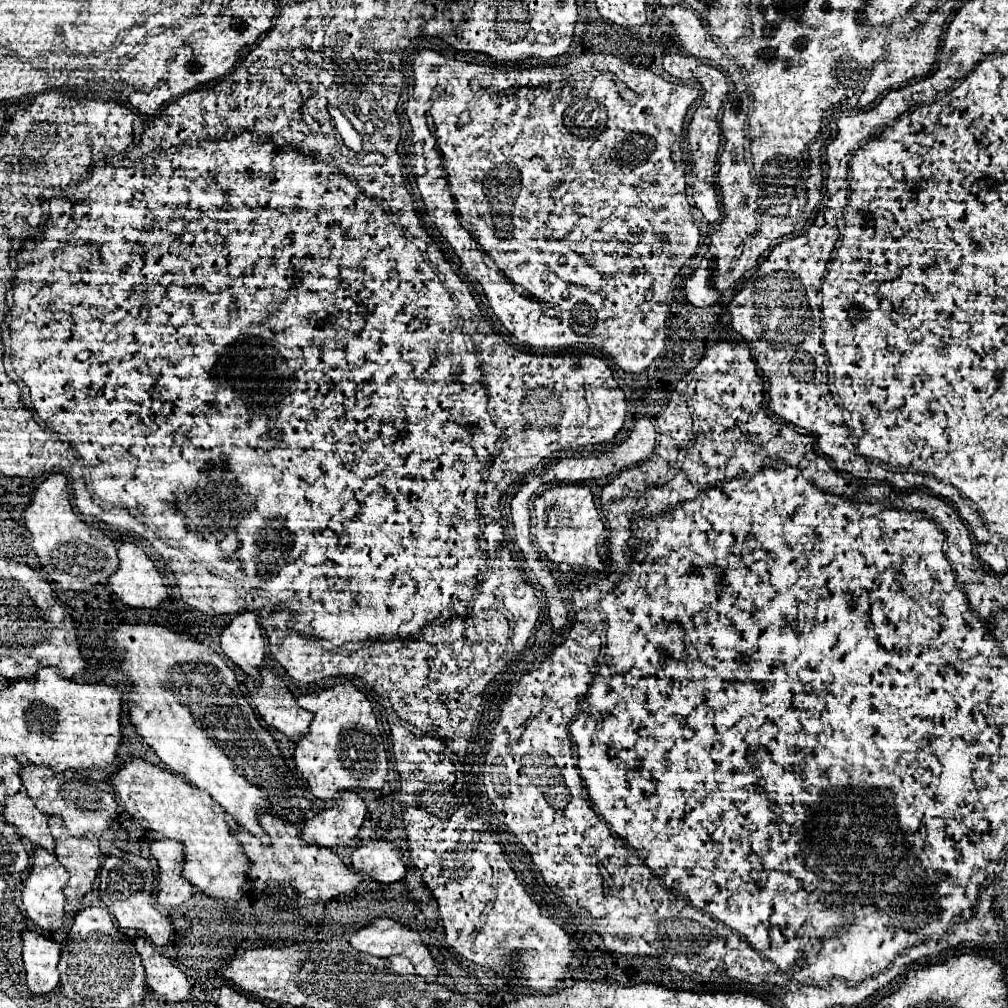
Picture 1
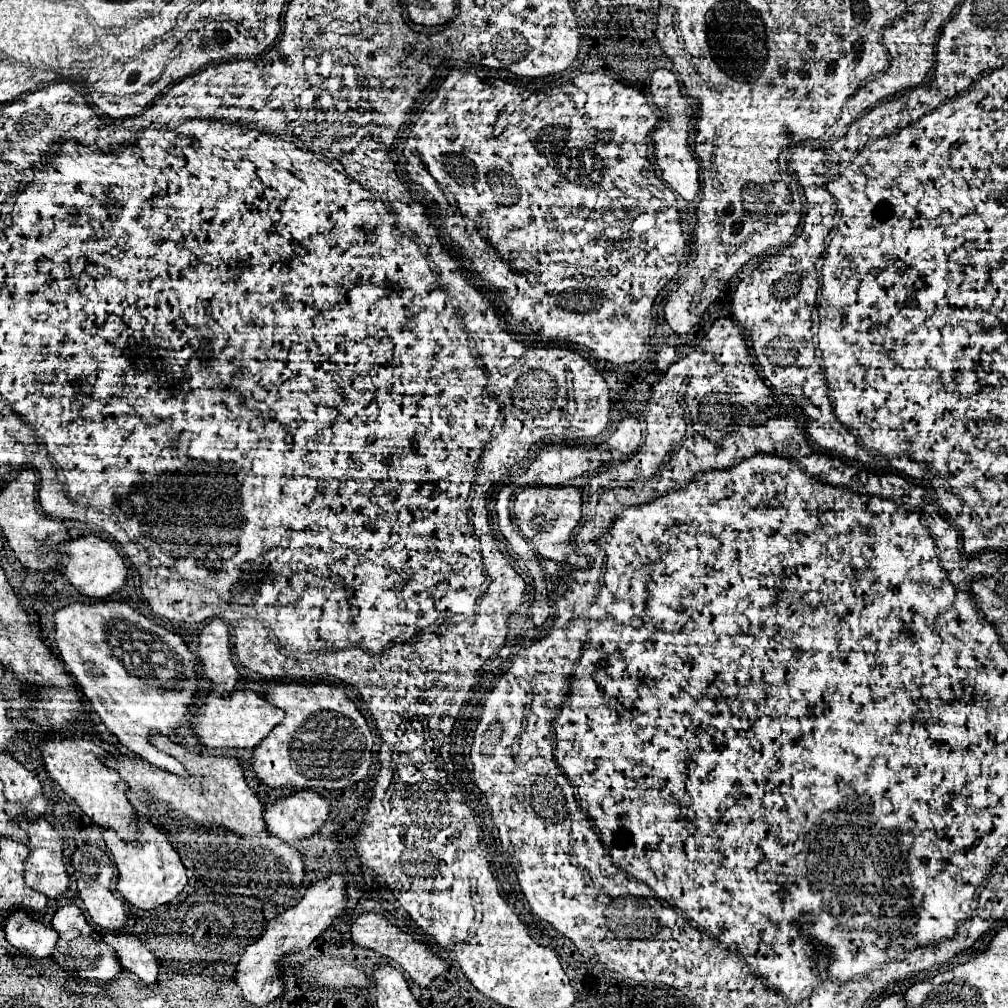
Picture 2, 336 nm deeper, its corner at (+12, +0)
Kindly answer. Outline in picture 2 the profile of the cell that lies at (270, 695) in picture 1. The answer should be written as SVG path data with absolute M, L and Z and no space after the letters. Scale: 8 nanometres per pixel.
M237 690L229 696L211 694L207 698L205 712L195 718L193 728L199 742L209 748L255 748L281 722L283 712L271 706L263 696L251 690Z

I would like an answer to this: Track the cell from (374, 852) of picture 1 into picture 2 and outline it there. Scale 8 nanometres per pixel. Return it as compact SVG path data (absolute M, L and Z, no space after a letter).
M329 874L323 880L317 880L311 884L303 896L303 900L273 918L267 924L265 934L251 946L245 948L245 954L241 956L235 972L235 982L239 984L243 998L247 1002L271 1002L281 990L283 982L279 978L279 966L281 958L289 952L305 950L321 932L325 932L331 922L347 908L347 880L341 874Z

